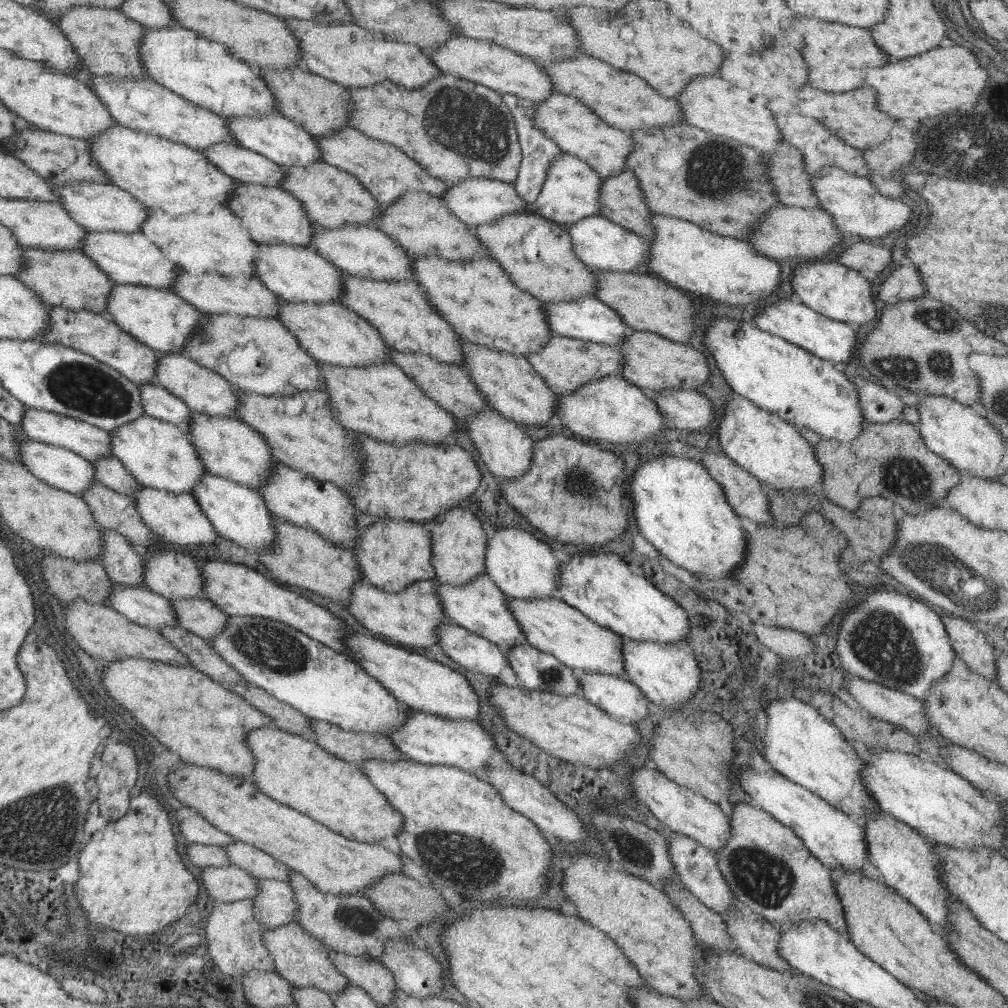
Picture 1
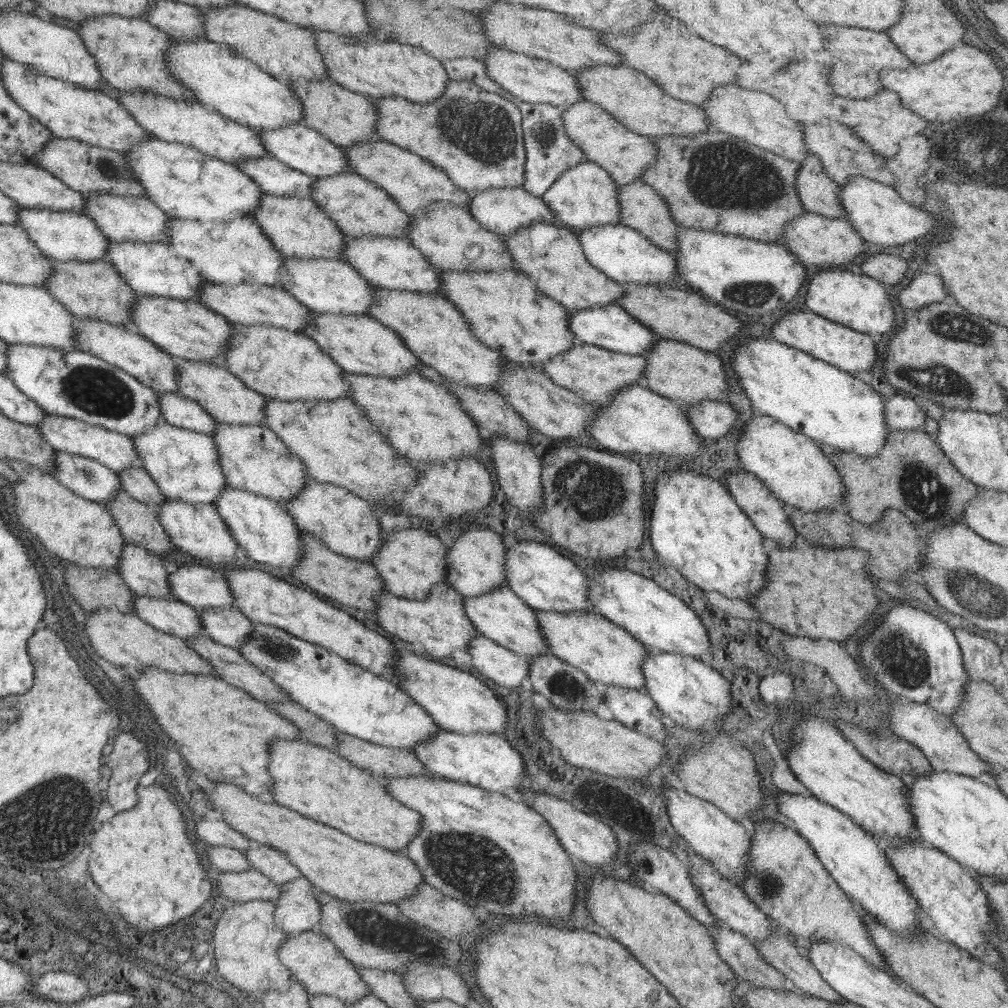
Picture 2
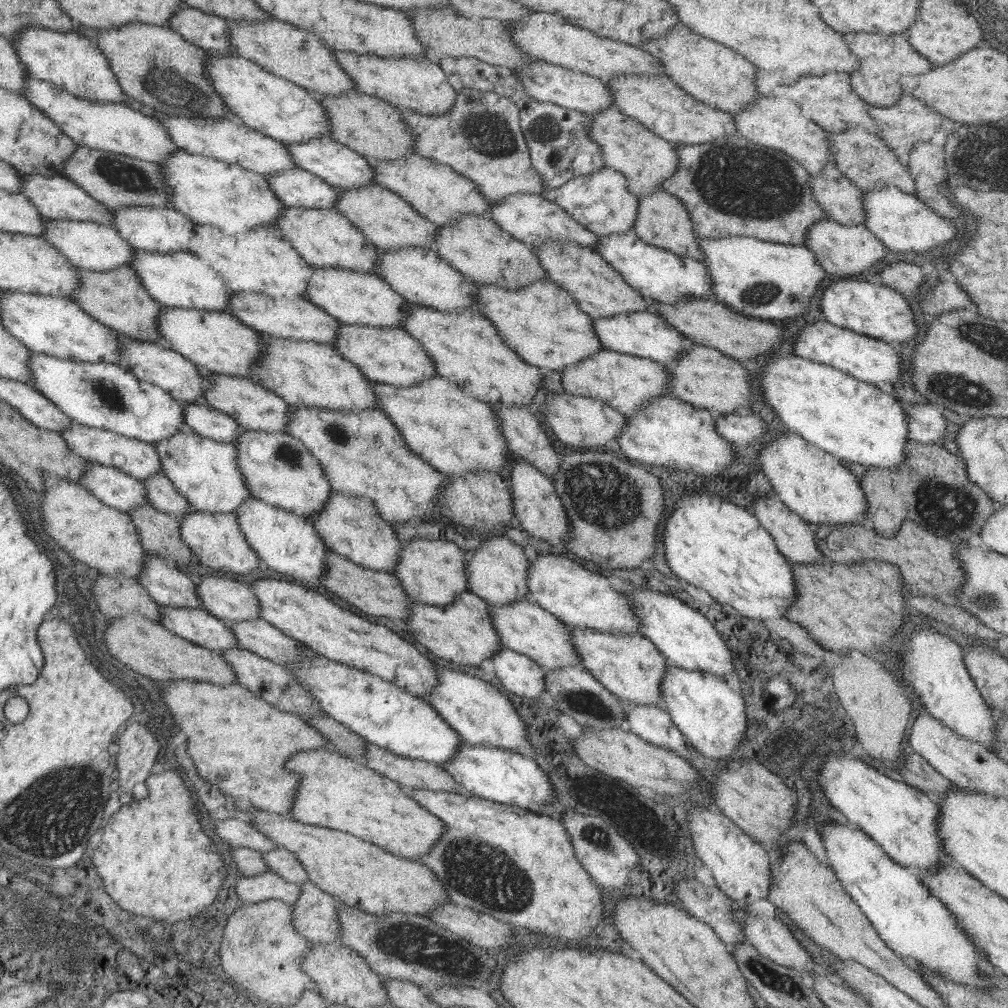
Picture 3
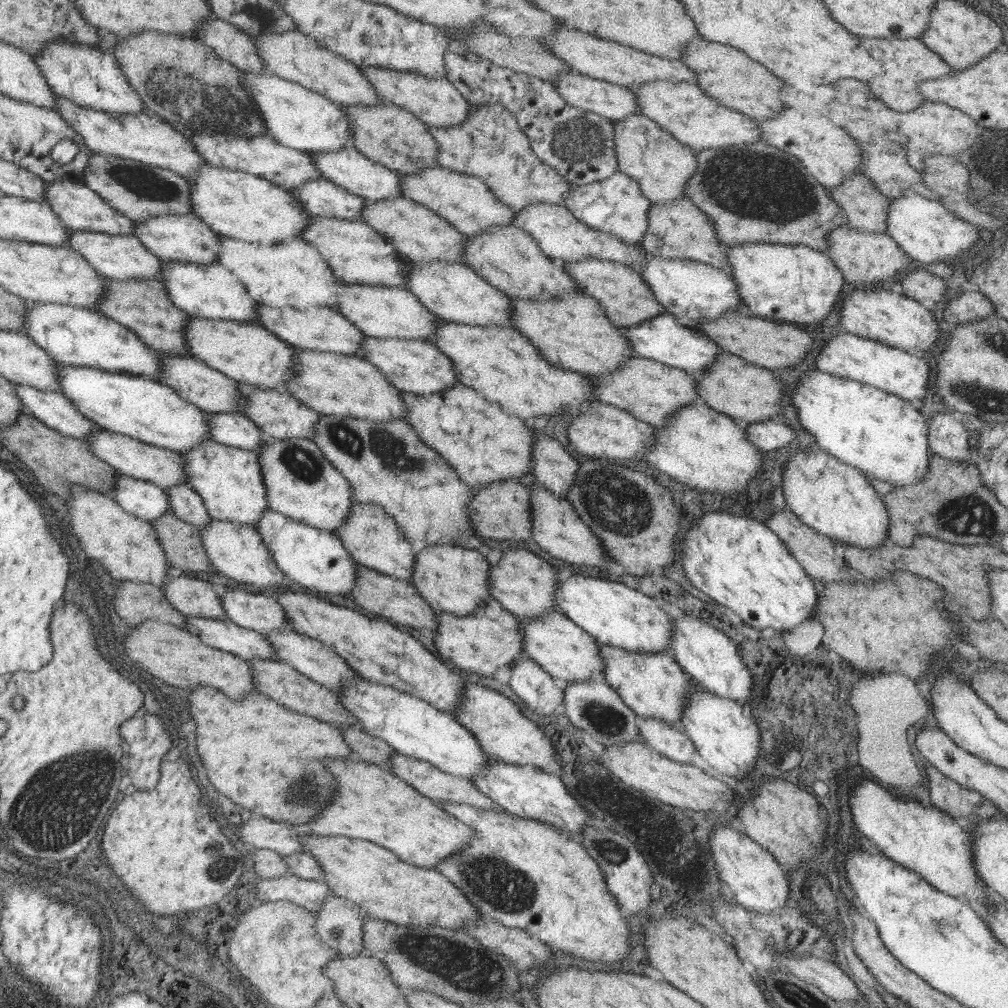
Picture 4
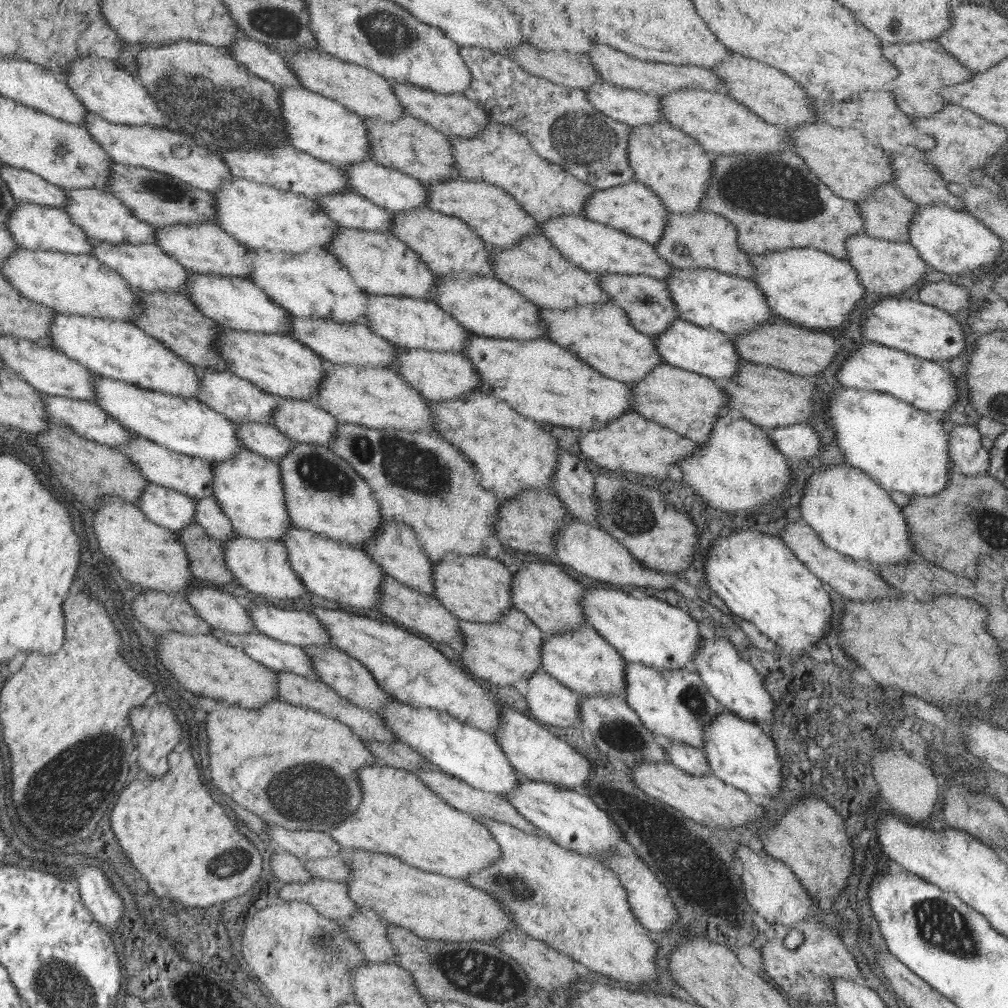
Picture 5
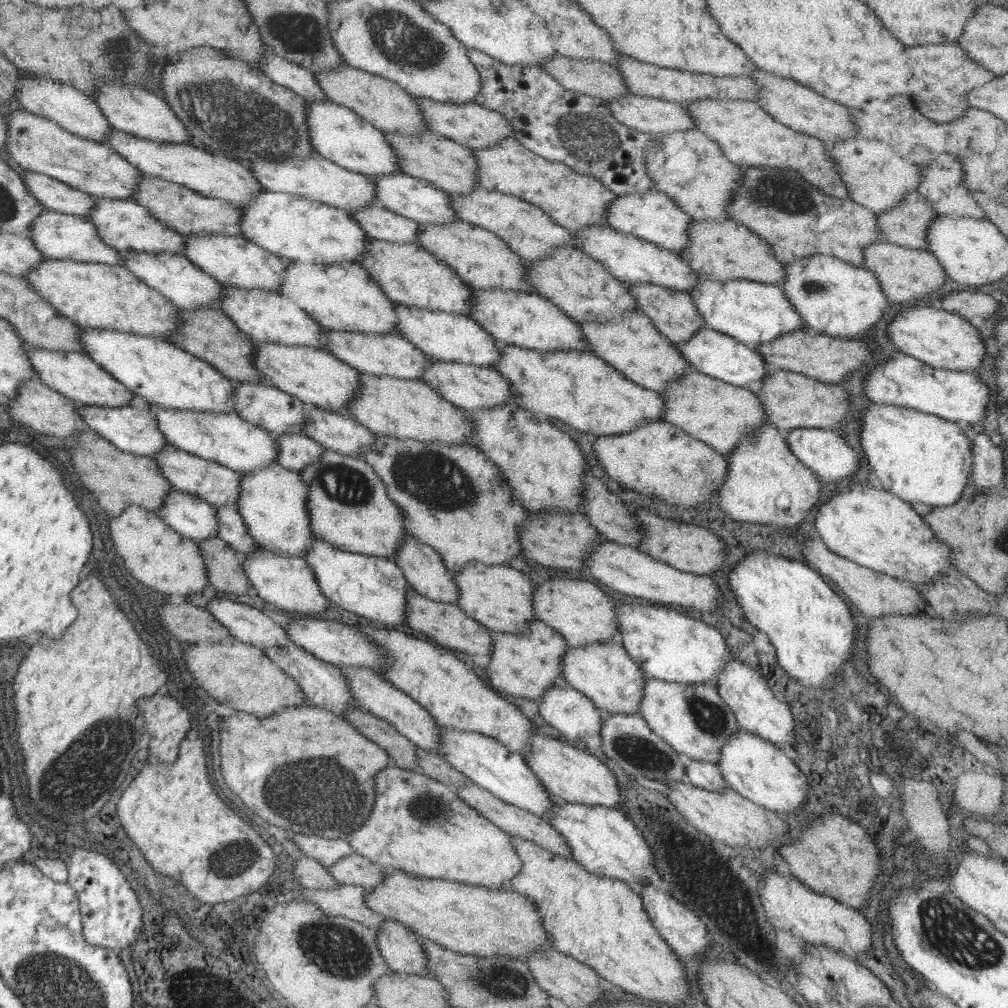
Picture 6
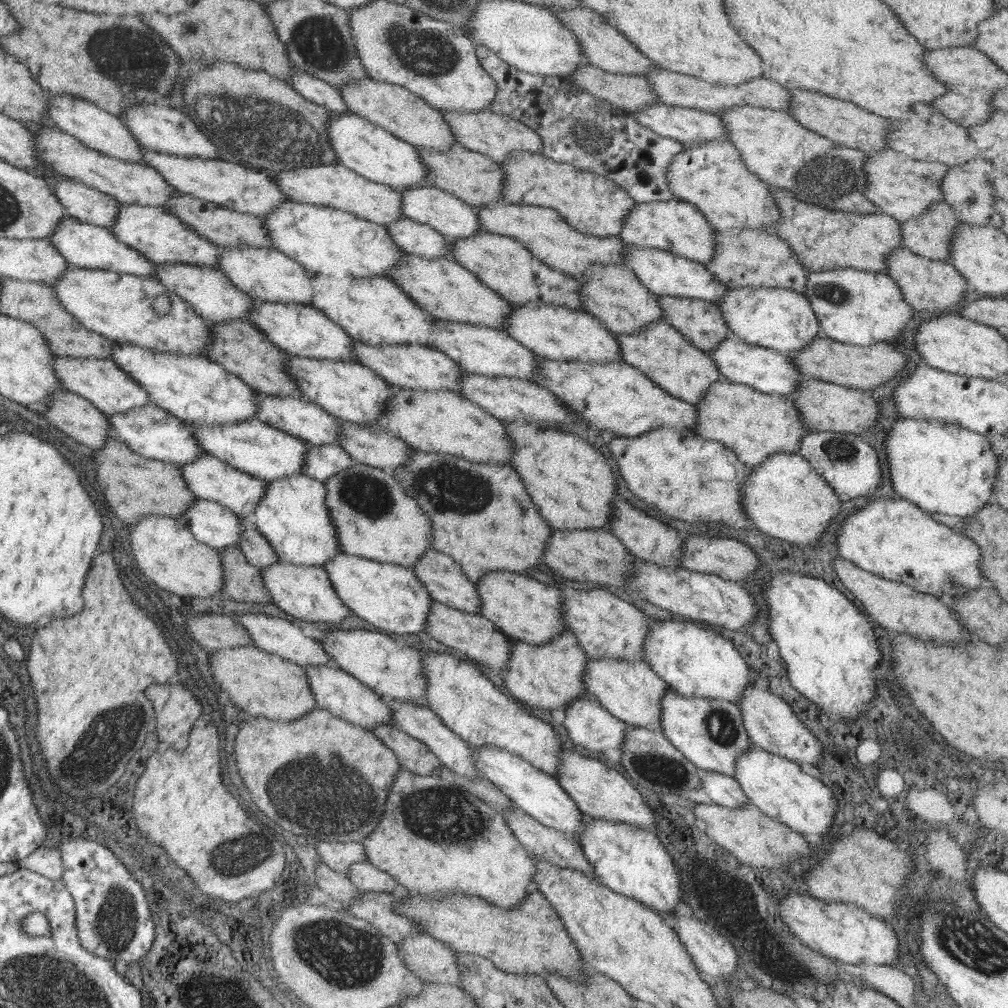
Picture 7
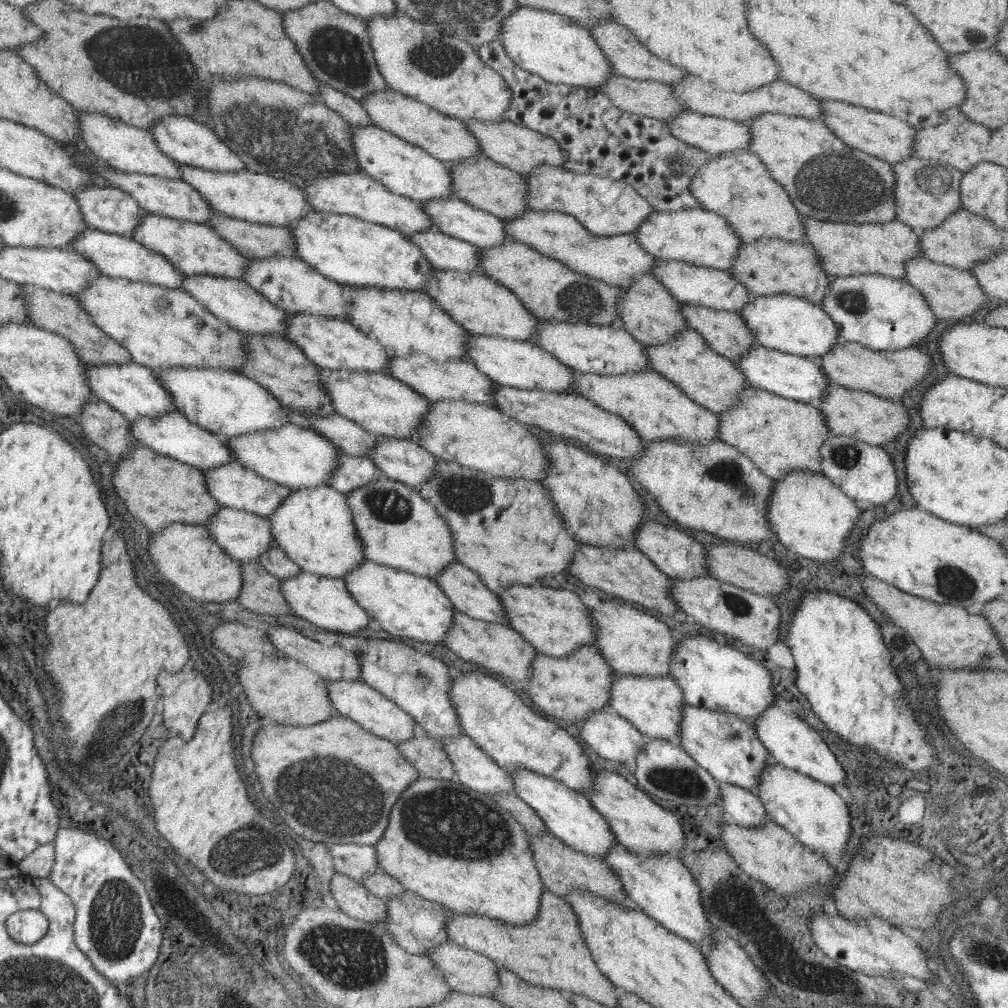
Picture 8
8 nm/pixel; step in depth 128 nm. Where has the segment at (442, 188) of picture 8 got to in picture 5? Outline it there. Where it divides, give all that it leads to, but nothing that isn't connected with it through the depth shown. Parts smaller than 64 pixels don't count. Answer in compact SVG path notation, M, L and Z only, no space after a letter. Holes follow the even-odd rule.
M279 87L279 104L285 120L287 143L292 147L341 167L369 159L368 129L364 118L344 105L303 87Z

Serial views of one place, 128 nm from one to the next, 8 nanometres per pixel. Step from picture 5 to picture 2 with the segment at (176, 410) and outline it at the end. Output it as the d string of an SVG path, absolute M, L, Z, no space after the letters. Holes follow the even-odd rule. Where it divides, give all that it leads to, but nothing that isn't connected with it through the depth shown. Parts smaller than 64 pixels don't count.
M8 344L7 357L5 376L47 415L85 421L129 438L161 422L159 394L155 390L90 353Z

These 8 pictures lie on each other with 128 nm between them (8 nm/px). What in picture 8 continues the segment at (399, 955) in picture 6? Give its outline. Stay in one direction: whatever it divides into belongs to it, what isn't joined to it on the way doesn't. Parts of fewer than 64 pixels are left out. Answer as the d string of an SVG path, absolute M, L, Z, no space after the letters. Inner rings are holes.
M447 940L433 945L427 953L435 968L453 991L470 995L492 997L499 985L497 971L501 969L493 960Z

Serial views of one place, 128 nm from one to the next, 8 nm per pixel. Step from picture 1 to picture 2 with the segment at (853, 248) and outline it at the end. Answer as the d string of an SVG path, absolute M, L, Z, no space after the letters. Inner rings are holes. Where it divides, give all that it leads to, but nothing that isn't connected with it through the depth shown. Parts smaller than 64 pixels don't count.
M878 253L863 258L859 270L884 286L896 286L905 278L908 265L902 255Z

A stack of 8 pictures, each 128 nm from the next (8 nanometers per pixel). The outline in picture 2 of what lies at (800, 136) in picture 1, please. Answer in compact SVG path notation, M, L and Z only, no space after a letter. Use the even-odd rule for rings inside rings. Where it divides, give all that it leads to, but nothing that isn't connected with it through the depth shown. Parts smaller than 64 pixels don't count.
M802 123L801 126L803 126L803 144L807 152L819 158L823 173L827 174L832 182L842 185L849 181L849 177L855 175L885 185L892 185L897 180L884 168L885 155L873 153L861 140L857 140L845 123Z

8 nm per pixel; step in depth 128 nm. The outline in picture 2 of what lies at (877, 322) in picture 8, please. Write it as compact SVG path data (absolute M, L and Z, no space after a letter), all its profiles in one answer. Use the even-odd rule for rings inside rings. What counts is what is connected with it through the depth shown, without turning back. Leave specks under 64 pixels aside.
M677 226L677 249L673 254L677 258L677 274L681 278L682 286L698 292L704 298L739 316L758 317L783 308L797 294L806 277L805 266L797 260L797 256L787 252L787 248L778 242L761 242L741 236Z

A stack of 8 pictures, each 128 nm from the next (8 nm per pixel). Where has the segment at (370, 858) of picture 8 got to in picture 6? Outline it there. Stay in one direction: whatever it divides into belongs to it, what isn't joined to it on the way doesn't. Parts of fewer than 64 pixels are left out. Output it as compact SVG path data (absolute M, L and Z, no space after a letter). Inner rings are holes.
M290 834L291 840L302 855L313 858L322 867L331 867L337 860L353 852L345 838L328 839L306 834Z

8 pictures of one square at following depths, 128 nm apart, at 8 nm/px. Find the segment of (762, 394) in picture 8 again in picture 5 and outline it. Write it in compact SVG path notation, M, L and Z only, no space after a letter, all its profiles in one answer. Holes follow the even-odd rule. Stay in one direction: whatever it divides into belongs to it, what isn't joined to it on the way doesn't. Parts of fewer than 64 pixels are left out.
M666 363L656 366L643 376L642 380L628 385L628 388L632 397L632 413L660 424L661 427L669 428L682 437L690 437L699 444L708 438L713 421L727 412L726 397L720 383Z

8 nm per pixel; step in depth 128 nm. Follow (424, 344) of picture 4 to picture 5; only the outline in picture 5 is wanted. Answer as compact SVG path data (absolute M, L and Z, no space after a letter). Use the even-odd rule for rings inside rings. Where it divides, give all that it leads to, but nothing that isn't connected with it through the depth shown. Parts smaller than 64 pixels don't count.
M397 348L397 352L396 369L393 369L395 374L410 388L416 389L427 402L458 400L465 394L475 392L480 386L477 374L462 353L408 348Z

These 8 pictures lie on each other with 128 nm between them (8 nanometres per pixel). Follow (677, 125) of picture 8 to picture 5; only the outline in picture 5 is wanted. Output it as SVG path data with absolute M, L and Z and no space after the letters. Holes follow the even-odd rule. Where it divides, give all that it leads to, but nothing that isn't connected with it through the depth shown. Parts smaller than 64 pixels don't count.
M597 80L583 90L593 108L629 127L663 121L661 97Z

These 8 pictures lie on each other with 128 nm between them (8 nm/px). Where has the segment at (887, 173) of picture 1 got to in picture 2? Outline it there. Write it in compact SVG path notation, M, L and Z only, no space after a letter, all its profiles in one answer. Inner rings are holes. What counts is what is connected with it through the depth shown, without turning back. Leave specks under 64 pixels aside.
M917 133L899 139L897 146L907 148L903 148L905 152L885 155L884 168L897 178L891 186L899 197L909 205L918 207L925 200L925 190L917 187L917 178L926 168L929 142Z

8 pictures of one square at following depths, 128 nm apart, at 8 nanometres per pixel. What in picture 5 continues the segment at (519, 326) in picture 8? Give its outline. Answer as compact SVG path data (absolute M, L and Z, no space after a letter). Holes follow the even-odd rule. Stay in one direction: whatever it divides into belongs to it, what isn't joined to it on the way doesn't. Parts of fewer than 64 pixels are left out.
M337 226L337 233L325 245L324 250L335 256L347 268L349 276L357 282L357 286L361 286L369 295L433 300L433 287L437 283L437 275L425 266L417 252L389 232Z

